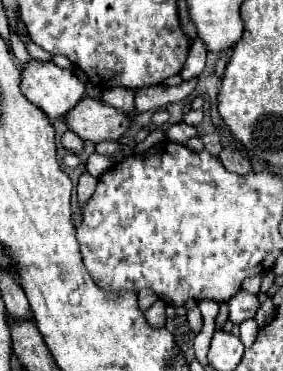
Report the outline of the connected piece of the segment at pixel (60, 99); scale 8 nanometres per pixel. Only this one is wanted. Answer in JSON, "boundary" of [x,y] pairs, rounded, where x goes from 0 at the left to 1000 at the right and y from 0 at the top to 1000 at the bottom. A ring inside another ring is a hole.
{"boundary":[[[106,162],[78,189],[78,248],[177,323],[219,323],[297,264],[304,232],[191,167]]]}

